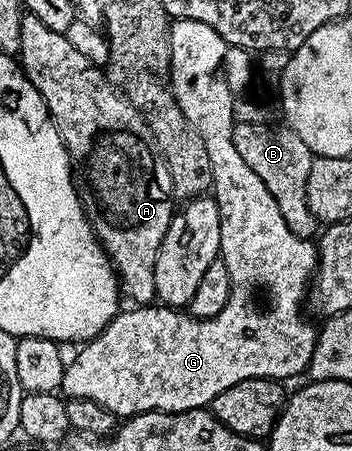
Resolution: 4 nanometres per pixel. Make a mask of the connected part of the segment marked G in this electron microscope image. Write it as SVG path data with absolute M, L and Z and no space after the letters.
M190 19L172 20L169 44L169 70L177 104L183 109L187 121L193 123L199 137L203 137L207 158L211 161L211 198L217 202L221 218L219 257L227 265L227 273L231 273L231 297L227 297L223 313L214 319L195 319L188 313L164 305L137 305L132 308L134 311L122 310L94 339L78 350L82 351L74 359L68 360L60 390L69 399L95 401L95 405L103 405L118 417L144 411L199 411L208 408L223 389L231 389L231 385L239 385L239 381L286 381L296 375L304 376L317 344L318 328L312 327L301 312L301 302L307 299L319 266L317 249L313 239L300 239L287 229L287 221L283 221L275 197L267 193L267 185L259 181L251 165L243 161L239 149L235 149L233 129L237 112L235 91L225 76L227 45L211 25Z

